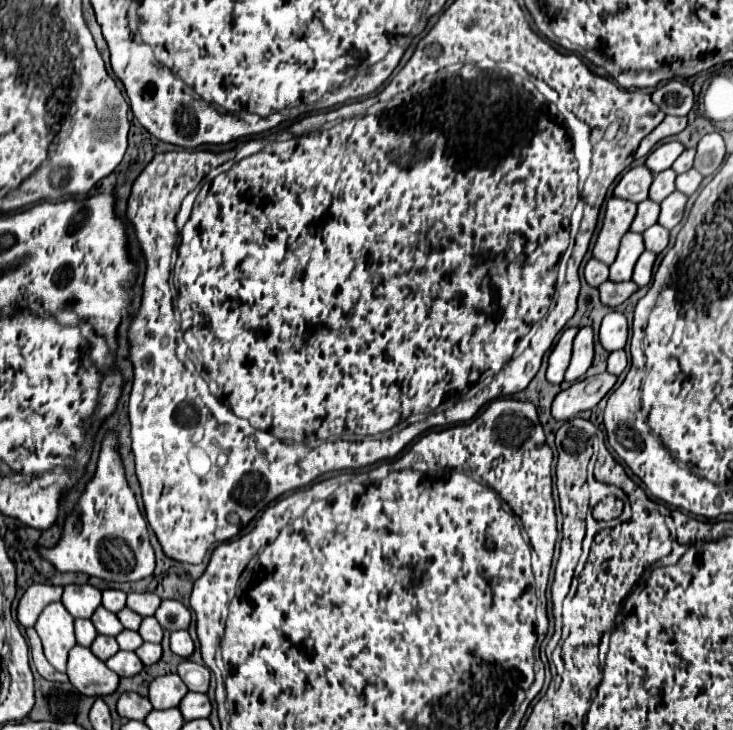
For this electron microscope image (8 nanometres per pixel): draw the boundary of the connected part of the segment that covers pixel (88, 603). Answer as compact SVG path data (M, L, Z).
M69 584L63 590L61 602L73 618L91 618L91 612L101 604L101 590L91 584Z

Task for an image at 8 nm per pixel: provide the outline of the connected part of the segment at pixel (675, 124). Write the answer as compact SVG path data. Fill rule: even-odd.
M665 116L665 120L663 120L657 128L653 128L653 130L651 130L643 140L641 140L641 144L639 144L639 148L637 148L635 156L633 156L633 158L635 158L635 162L641 162L641 160L651 152L651 148L653 148L659 140L679 134L685 126L687 126L687 118Z

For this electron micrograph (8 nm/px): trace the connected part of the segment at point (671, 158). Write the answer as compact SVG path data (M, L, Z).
M677 140L665 142L665 144L661 144L659 148L655 148L655 150L647 156L645 166L647 166L653 174L657 174L657 172L661 172L661 170L667 170L667 168L671 168L671 164L677 160L677 156L679 156L683 150L685 150L683 144L677 142Z

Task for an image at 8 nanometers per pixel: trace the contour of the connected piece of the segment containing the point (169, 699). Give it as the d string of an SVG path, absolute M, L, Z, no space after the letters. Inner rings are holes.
M165 674L157 676L149 684L149 702L153 704L155 710L167 710L173 706L179 706L181 698L187 694L187 686L181 682L177 674Z

